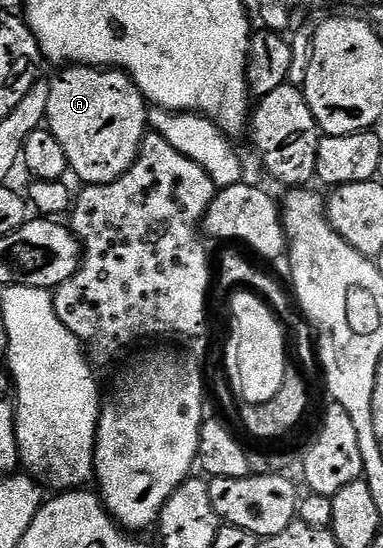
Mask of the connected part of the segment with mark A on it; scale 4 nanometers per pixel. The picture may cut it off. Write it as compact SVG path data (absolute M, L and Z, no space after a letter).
M74 64L60 70L63 71L49 82L46 129L65 148L70 173L76 174L80 183L109 184L137 160L149 130L149 103L122 70Z

